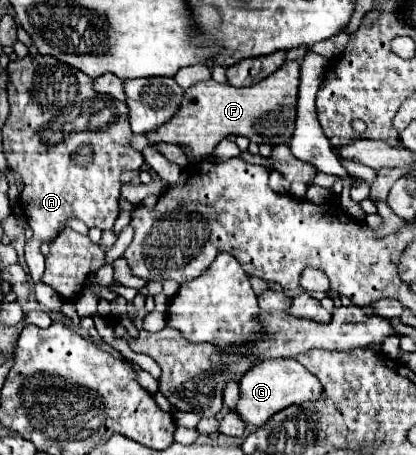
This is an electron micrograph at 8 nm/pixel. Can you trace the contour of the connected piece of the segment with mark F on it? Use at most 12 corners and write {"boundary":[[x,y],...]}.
{"boundary":[[301,67],[185,91],[151,143],[207,159],[227,135],[289,143]]}

